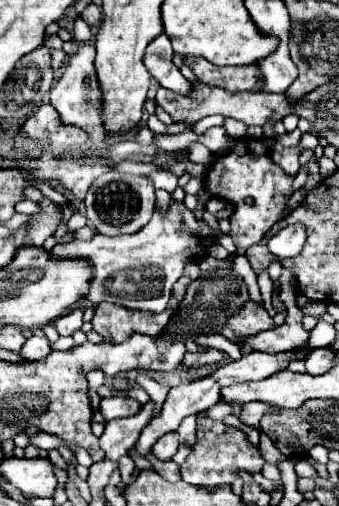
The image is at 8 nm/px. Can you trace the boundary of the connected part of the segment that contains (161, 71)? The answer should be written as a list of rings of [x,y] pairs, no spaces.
[[[161,34],[147,46],[143,64],[147,66],[151,76],[163,88],[169,88],[169,90],[185,96],[187,92],[191,92],[191,82],[185,80],[185,76],[179,72],[179,68],[171,62],[171,56],[173,56],[171,42],[167,40],[167,34]]]

